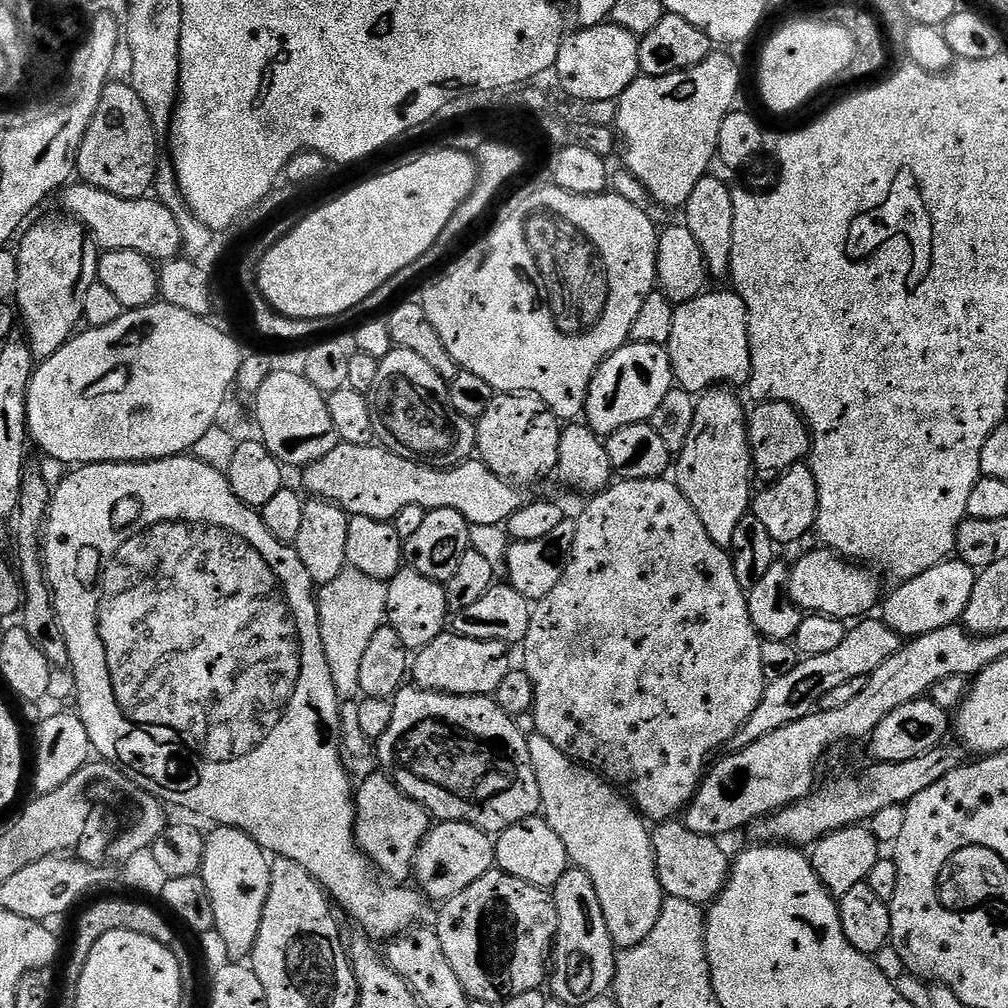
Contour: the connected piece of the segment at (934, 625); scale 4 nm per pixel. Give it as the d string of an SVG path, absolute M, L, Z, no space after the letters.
M949 558L943 564L934 566L914 578L897 583L895 585L897 588L889 596L887 593L882 602L884 624L890 626L890 630L897 632L901 638L915 638L922 634L930 634L930 630L942 630L942 626L960 624L964 618L966 606L970 606L970 594L974 594L977 575L977 569L971 563L959 558Z

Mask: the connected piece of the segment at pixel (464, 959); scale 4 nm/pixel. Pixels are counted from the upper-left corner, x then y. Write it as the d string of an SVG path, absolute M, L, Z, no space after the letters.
M493 870L482 874L478 882L466 886L462 894L454 894L454 898L443 901L439 908L440 917L434 923L438 942L442 942L442 950L450 967L454 969L454 974L458 974L458 982L462 982L466 994L473 1001L481 1000L484 1004L500 1006L505 1000L518 998L518 994L537 991L543 980L545 983L546 965L558 930L558 910L545 889L522 882L522 878Z

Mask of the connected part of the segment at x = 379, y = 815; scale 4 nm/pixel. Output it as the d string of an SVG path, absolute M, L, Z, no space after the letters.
M376 770L373 776L366 777L361 784L358 784L354 792L354 799L356 801L356 845L381 873L384 871L392 879L393 885L407 885L414 876L418 850L427 838L429 828L433 827L433 817L428 815L428 811L422 805L414 802L414 798L407 796L393 782L391 776L380 770Z

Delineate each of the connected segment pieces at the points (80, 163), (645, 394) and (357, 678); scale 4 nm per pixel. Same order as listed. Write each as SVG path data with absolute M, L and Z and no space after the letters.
M109 82L102 90L98 110L76 155L79 179L92 188L106 190L116 197L143 199L154 185L157 165L162 160L161 145L152 148L152 139L158 133L155 126L148 128L151 121L146 106L142 106L142 98L138 98L131 83Z
M626 343L598 366L584 403L583 419L601 438L607 438L622 430L622 426L651 421L654 410L658 410L662 398L670 394L673 386L674 377L665 345Z
M353 568L340 572L334 582L319 589L316 609L320 615L322 650L330 666L330 678L334 678L334 690L342 702L361 699L362 657L370 646L370 638L374 638L374 634L385 627L387 593L385 581L370 578Z

